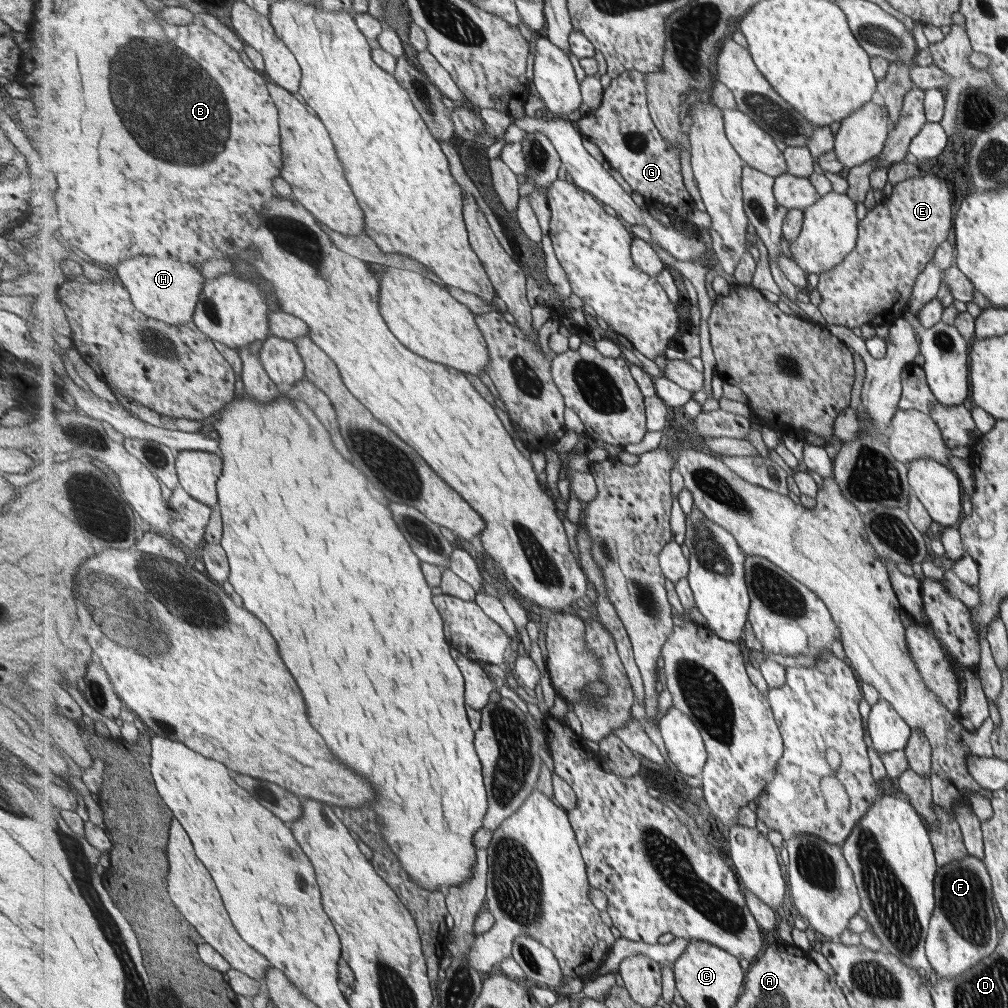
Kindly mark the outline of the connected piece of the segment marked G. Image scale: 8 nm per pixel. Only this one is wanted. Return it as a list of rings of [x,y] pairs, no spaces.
[[[626,70],[619,78],[612,79],[604,90],[601,106],[582,116],[577,124],[579,132],[598,146],[605,160],[645,198],[646,204],[665,212],[682,234],[695,235],[699,229],[687,219],[695,209],[695,200],[683,182],[679,149],[661,135],[654,121],[648,102],[646,74]]]

